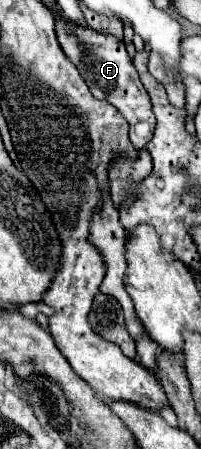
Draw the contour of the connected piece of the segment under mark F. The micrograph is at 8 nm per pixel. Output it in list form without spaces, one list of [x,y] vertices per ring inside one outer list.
[[[72,24],[72,36],[76,34],[76,42],[70,40],[70,36],[66,36],[64,28],[56,28],[58,34],[58,42],[64,50],[64,54],[76,64],[76,68],[80,70],[80,74],[84,76],[86,84],[90,86],[90,92],[96,98],[106,98],[106,102],[110,102],[112,106],[116,106],[122,116],[128,120],[130,124],[130,140],[134,144],[134,148],[140,152],[152,132],[154,132],[154,114],[152,114],[152,104],[150,104],[150,96],[144,90],[138,72],[126,52],[126,46],[120,40],[112,40],[112,36],[100,36],[98,32],[92,32],[92,28],[76,28],[76,24]]]

